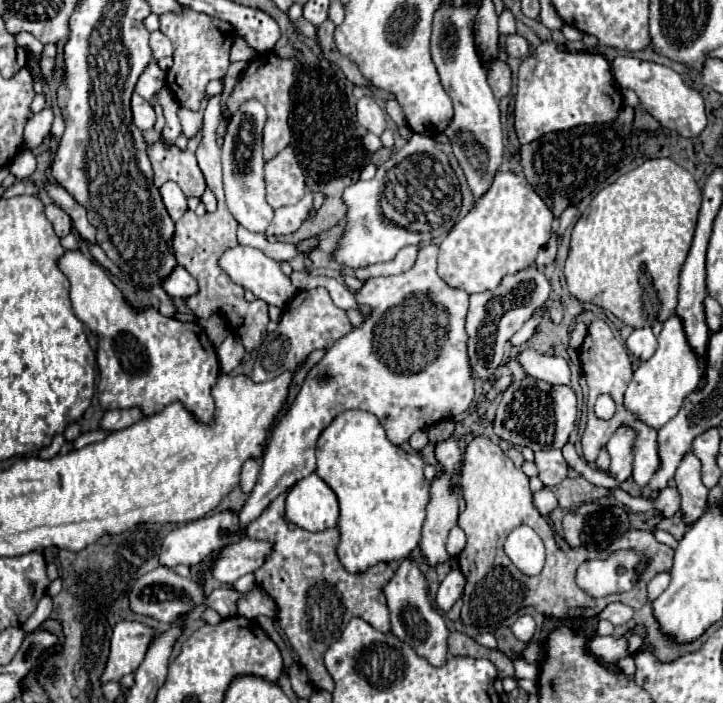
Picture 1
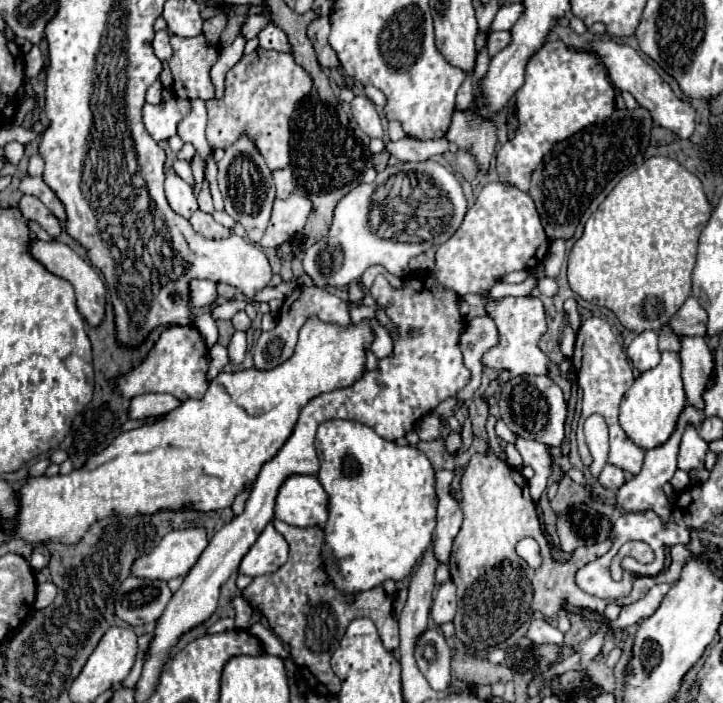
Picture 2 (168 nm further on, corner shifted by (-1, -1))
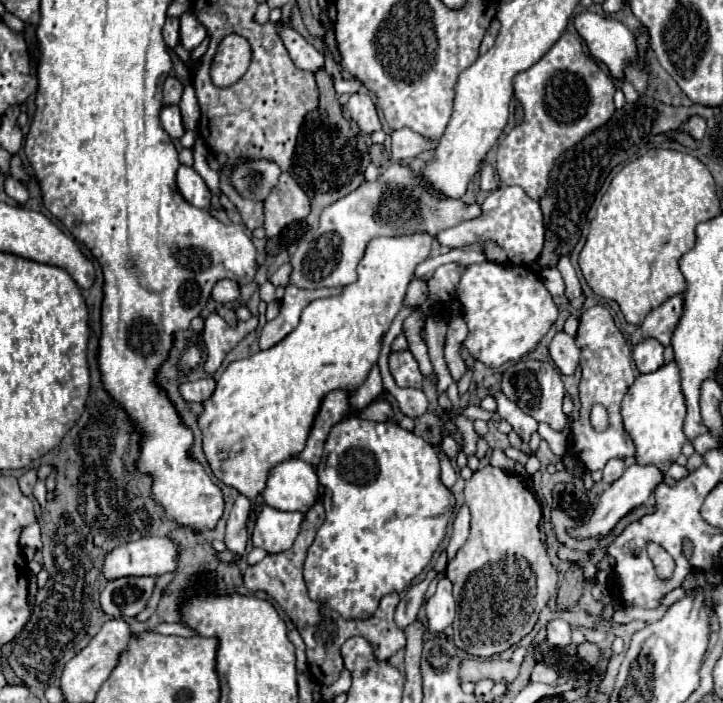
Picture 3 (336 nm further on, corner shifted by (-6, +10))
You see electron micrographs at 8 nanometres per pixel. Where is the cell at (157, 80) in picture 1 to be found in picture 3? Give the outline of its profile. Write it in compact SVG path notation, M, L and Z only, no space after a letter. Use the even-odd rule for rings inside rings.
M168 76L164 80L164 86L162 86L162 100L164 104L178 104L180 96L182 96L182 84L174 78L174 76Z

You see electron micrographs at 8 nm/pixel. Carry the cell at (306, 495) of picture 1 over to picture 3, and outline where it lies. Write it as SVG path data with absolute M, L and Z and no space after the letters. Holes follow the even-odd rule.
M290 458L270 470L262 496L276 510L308 512L318 500L318 476L308 462Z

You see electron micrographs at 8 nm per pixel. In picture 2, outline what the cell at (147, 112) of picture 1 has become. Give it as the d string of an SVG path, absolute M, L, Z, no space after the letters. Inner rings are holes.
M173 97L161 105L145 105L143 121L155 141L167 141L177 133L177 123L189 113L189 99Z

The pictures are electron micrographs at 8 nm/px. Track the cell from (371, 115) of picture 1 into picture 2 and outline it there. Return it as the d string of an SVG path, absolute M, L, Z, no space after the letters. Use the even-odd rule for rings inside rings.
M359 95L351 101L351 115L361 127L361 131L365 131L369 137L383 137L379 113L375 111L375 105L367 97Z

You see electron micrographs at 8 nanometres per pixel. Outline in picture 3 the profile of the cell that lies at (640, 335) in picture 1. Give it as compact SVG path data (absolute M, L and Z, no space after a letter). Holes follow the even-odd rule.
M654 338L642 340L640 344L636 344L632 348L632 352L634 352L636 368L640 372L654 372L664 364L664 356L662 356L664 346L658 344L658 340L654 340Z

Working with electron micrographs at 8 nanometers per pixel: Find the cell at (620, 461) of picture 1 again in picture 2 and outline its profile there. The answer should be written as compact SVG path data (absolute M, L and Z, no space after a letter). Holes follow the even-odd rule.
M605 465L605 469L599 475L599 483L605 489L619 489L625 483L625 473L619 467L613 465Z

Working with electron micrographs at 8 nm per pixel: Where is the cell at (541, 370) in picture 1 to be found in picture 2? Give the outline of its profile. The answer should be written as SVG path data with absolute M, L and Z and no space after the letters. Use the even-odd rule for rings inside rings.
M503 297L489 299L485 303L487 315L495 321L499 343L483 353L481 363L495 371L511 371L513 375L545 375L547 373L547 355L539 349L539 339L547 331L543 303L537 297Z

